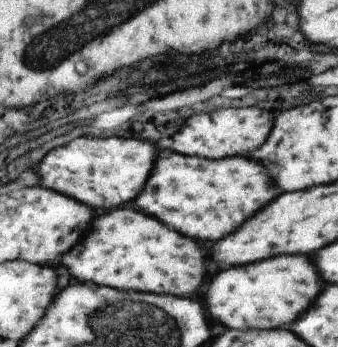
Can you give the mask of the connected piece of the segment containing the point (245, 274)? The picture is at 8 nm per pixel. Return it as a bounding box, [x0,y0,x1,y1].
[205,256,321,328]

